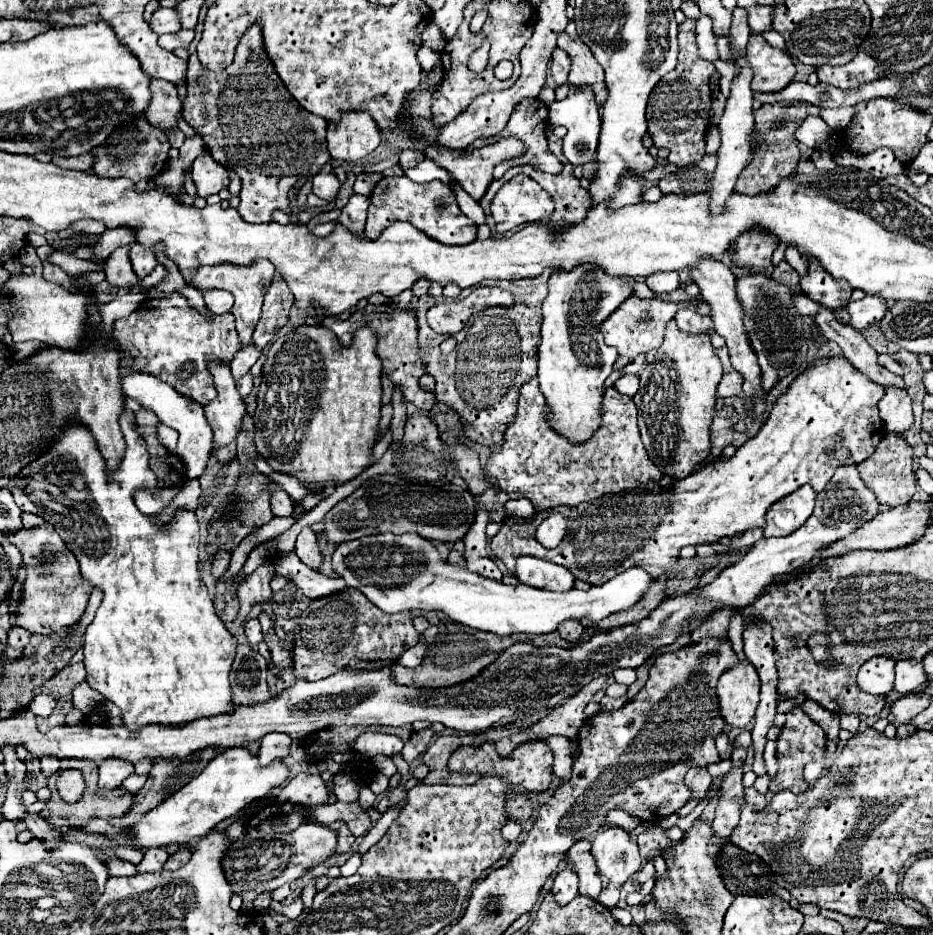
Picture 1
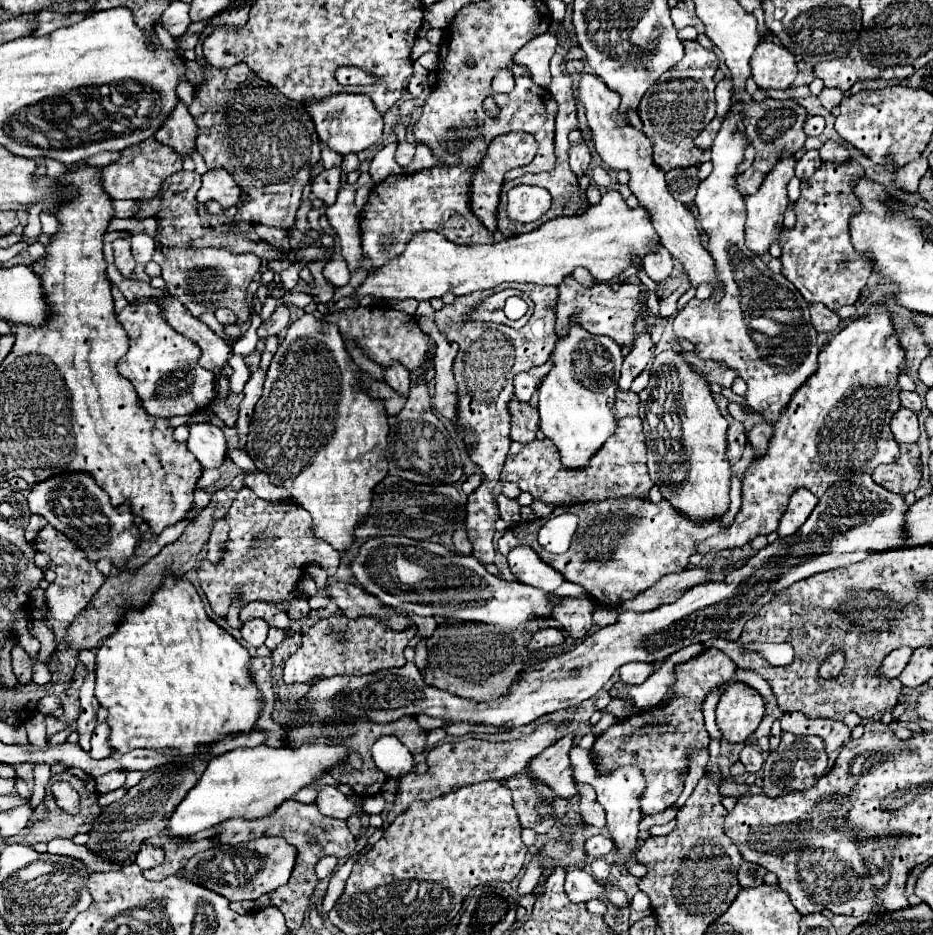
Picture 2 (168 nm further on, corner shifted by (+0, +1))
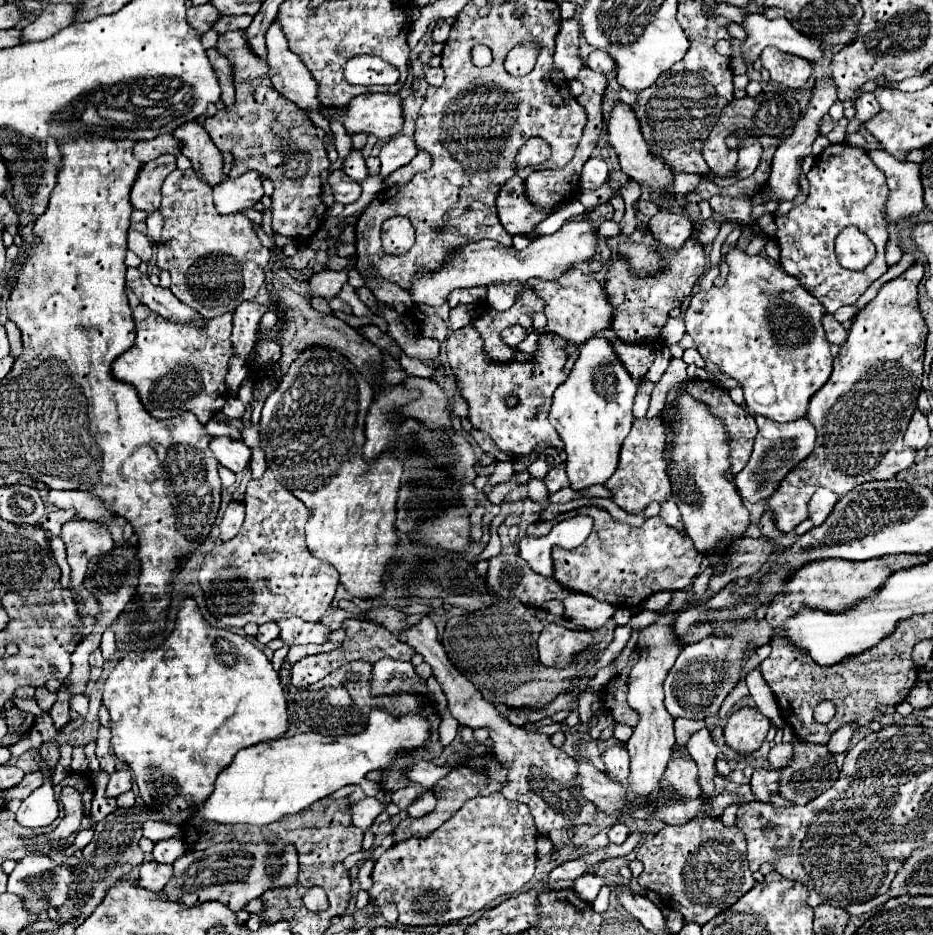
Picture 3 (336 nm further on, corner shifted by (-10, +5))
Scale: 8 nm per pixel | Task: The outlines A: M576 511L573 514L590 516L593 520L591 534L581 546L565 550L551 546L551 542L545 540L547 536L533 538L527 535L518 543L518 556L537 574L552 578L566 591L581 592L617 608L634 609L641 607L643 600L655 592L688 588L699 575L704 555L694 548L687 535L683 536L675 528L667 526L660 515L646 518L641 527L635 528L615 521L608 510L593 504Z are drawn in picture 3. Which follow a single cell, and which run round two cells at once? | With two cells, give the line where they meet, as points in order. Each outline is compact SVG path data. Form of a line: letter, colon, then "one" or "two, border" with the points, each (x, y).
A: two, border (553, 547), (551, 549), (552, 577)

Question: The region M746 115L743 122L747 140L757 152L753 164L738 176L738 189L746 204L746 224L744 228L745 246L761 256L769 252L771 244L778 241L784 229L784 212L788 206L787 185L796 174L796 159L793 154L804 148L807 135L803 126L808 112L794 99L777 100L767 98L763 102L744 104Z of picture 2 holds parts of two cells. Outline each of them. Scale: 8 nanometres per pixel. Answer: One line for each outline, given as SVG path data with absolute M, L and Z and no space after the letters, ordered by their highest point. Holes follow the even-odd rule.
M767 98L763 102L755 101L753 104L746 103L742 110L746 115L746 121L743 124L747 140L757 152L753 164L738 176L738 189L744 197L755 194L759 190L767 174L779 163L784 151L795 154L797 150L804 148L807 135L805 135L803 126L808 119L808 112L794 99L772 100L772 98Z
M784 151L779 163L767 174L765 180L755 194L744 196L746 204L746 224L744 228L745 246L761 256L769 252L771 244L778 241L780 232L784 229L784 212L788 206L787 185L796 174L796 159L793 154Z

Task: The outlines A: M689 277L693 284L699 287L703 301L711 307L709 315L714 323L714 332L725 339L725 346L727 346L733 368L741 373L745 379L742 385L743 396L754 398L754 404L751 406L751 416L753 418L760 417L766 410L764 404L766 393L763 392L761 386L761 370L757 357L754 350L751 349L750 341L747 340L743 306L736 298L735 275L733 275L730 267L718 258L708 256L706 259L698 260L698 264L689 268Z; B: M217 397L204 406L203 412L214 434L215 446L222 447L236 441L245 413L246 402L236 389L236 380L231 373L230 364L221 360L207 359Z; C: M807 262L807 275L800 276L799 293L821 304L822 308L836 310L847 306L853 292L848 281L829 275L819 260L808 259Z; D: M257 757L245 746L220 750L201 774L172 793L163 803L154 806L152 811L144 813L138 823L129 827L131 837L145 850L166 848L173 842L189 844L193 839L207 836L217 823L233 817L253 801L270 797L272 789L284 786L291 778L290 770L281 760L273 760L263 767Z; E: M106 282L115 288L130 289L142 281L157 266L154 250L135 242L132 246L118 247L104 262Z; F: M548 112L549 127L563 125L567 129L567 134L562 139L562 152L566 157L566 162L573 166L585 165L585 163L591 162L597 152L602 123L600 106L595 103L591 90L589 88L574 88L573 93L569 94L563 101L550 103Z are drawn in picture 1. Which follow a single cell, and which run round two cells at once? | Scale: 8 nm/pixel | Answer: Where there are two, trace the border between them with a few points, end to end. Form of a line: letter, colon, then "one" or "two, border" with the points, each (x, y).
A: one
B: one
C: one
D: one
E: two, border (130, 246), (129, 259), (131, 268), (139, 280)
F: one

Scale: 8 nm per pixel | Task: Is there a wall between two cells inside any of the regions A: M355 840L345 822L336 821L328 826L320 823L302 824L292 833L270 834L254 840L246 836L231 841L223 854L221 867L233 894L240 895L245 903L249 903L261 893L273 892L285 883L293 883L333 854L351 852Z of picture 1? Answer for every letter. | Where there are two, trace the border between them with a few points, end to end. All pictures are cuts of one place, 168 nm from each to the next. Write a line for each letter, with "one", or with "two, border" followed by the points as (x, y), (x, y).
A: two, border (328, 825), (337, 837), (334, 853)

